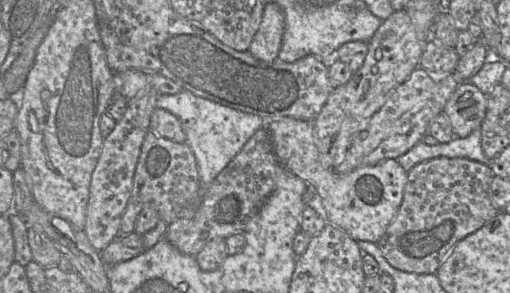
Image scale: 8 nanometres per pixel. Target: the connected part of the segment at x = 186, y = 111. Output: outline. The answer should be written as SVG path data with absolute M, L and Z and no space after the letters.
M184 90L174 95L160 95L157 108L171 112L180 120L186 134L186 144L196 159L202 191L211 186L253 134L266 125L260 116L241 112Z

